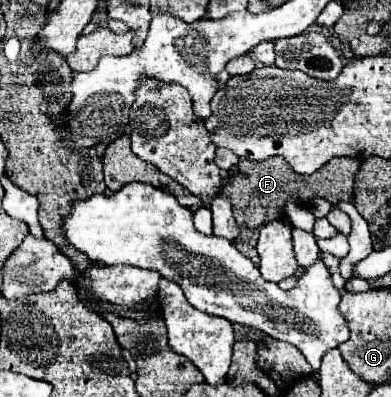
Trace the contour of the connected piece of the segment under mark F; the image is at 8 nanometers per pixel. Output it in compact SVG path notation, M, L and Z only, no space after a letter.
M337 157L325 163L321 171L315 171L313 175L295 175L291 167L281 159L265 159L259 163L253 161L241 161L235 175L221 187L221 193L231 199L233 213L239 225L239 237L233 241L233 245L247 255L255 265L259 265L259 253L255 249L257 245L257 229L273 219L285 217L285 203L297 203L301 207L307 207L315 197L323 197L331 201L333 205L341 201L353 199L353 185L355 185L355 173L357 173L357 161L349 157Z

